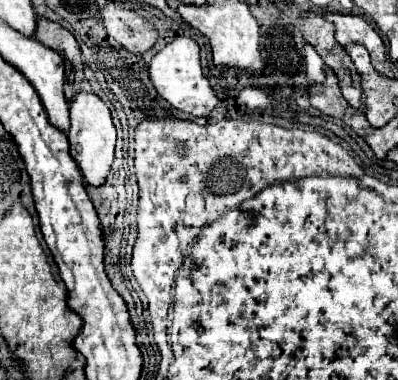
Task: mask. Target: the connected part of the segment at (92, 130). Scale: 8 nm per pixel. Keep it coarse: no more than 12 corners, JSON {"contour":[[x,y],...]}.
{"contour":[[90,89],[70,101],[70,153],[102,185],[116,143],[110,109]]}

